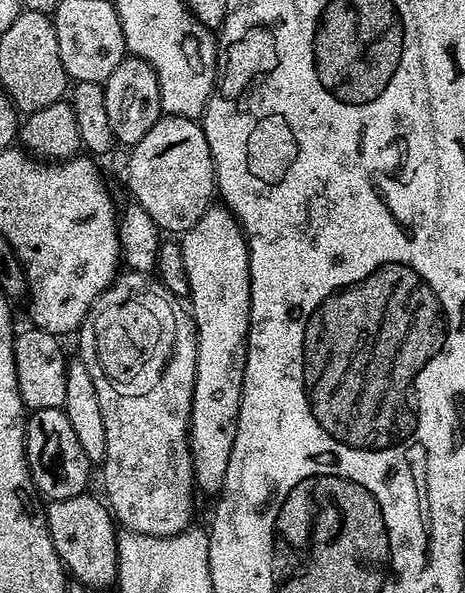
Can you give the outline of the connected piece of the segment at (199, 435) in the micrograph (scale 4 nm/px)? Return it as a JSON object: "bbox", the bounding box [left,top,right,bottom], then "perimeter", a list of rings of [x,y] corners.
{"bbox":[179,206,251,493],"perimeter":[[[210,206],[195,222],[195,226],[184,233],[179,240],[183,250],[183,266],[187,266],[187,278],[189,279],[188,303],[193,303],[191,315],[197,329],[197,377],[195,378],[195,390],[193,391],[193,409],[191,410],[191,422],[189,423],[189,453],[193,455],[193,470],[195,484],[198,489],[205,492],[220,493],[225,487],[225,471],[231,462],[231,446],[235,446],[235,434],[237,433],[237,419],[239,418],[239,406],[241,405],[241,391],[243,390],[243,378],[245,377],[245,344],[249,340],[249,319],[251,318],[251,278],[249,277],[249,243],[245,240],[245,231],[235,219],[233,213],[224,206]]]}

